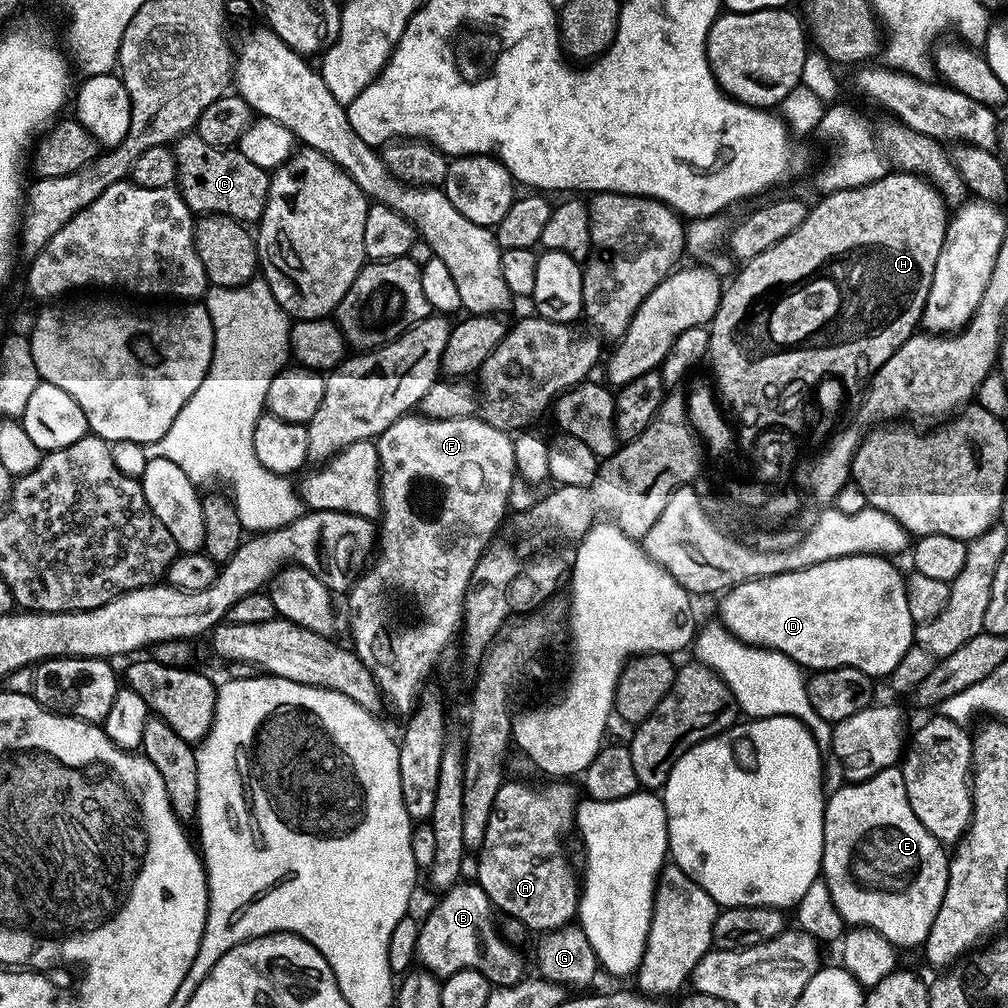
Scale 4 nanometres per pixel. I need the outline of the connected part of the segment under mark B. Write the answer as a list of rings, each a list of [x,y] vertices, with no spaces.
[[[457,882],[441,896],[444,897],[420,924],[416,954],[423,967],[437,978],[473,968],[498,988],[508,988],[525,979],[524,960],[516,949],[519,947],[509,943],[499,927],[496,929],[496,920],[492,917],[494,905],[478,882]]]

